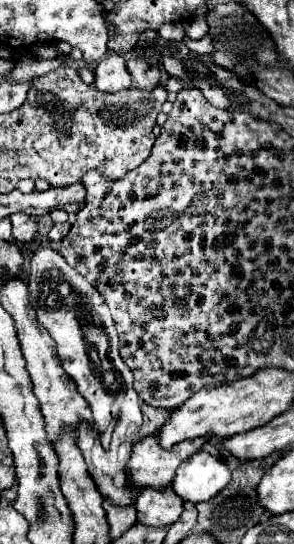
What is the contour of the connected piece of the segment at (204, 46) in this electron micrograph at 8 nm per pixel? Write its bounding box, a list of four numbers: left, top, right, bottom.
[187,37,213,55]

